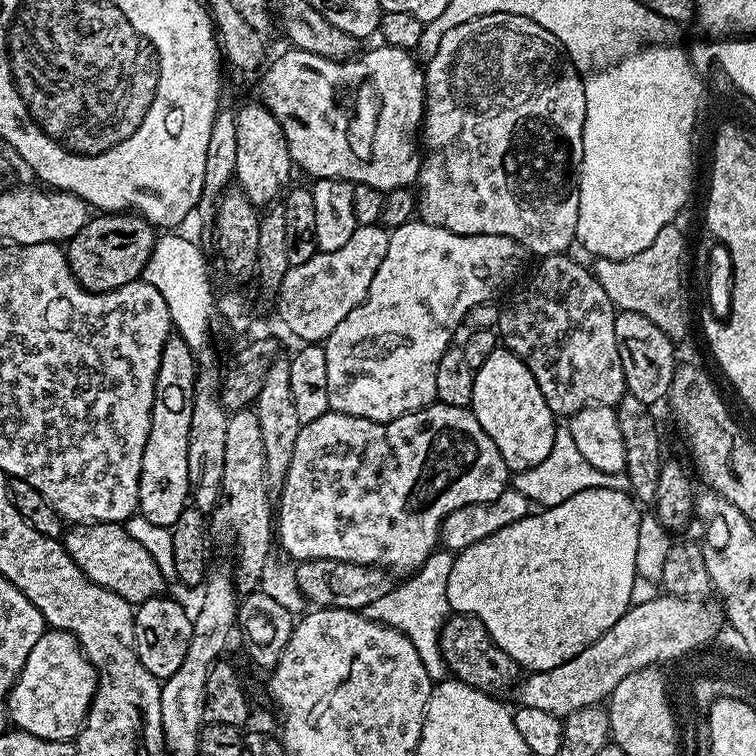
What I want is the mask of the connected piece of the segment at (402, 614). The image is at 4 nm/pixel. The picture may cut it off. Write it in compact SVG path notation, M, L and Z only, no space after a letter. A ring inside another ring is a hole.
M437 550L430 553L422 567L416 569L407 578L401 579L404 580L401 584L400 581L393 583L390 591L382 594L382 598L378 598L378 602L370 602L370 606L362 609L364 615L370 617L374 622L390 626L394 630L406 634L406 638L410 638L411 644L414 645L414 650L418 650L418 658L422 658L422 666L426 666L426 674L430 674L430 678L434 682L442 681L449 675L448 665L444 663L442 650L440 649L440 631L444 621L450 615L448 583L450 582L450 570L454 570L455 561L456 556L451 551Z

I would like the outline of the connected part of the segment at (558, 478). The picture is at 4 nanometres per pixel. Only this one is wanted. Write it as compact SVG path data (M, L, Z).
M560 426L556 429L554 446L550 446L550 454L546 454L543 462L538 466L530 466L530 470L522 470L515 473L510 480L511 487L517 488L533 505L541 509L553 508L566 498L574 498L574 494L582 494L582 490L594 490L595 488L614 488L618 484L617 473L594 470L586 458L578 451L578 445L568 433L567 427Z

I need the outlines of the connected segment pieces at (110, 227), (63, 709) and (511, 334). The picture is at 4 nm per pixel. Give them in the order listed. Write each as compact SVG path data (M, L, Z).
M132 212L96 214L86 222L86 226L82 226L82 230L78 230L78 234L74 234L72 240L67 241L66 255L68 265L76 281L87 292L118 290L122 286L132 284L134 281L143 277L144 267L146 266L146 262L150 262L157 239L157 229L149 224L142 216L135 215Z
M57 628L46 630L42 638L34 642L26 666L22 666L8 692L8 716L21 732L47 740L75 741L96 694L97 675L75 636Z
M568 254L543 257L537 263L540 265L533 270L532 277L528 280L528 285L508 305L505 303L501 307L500 322L498 325L498 336L502 341L503 347L513 352L526 366L526 370L530 370L530 374L534 374L534 382L538 382L538 390L542 390L542 398L546 398L546 406L550 406L550 410L557 418L570 418L578 410L591 408L598 404L611 408L617 405L626 394L622 358L618 358L618 338L614 338L614 318L618 309L616 305L610 302L606 290L602 290L602 286L596 281L595 275L589 269L587 272L578 261L571 260L570 257L571 255Z

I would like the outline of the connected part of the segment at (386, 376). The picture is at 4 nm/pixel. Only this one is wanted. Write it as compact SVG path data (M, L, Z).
M419 218L391 229L386 258L370 282L366 298L338 326L334 326L322 347L326 354L326 375L330 381L330 409L384 424L408 412L417 412L436 400L434 378L442 354L453 343L452 335L462 328L466 314L474 306L493 299L496 287L504 280L508 260L522 249L510 238L486 234L454 234Z

